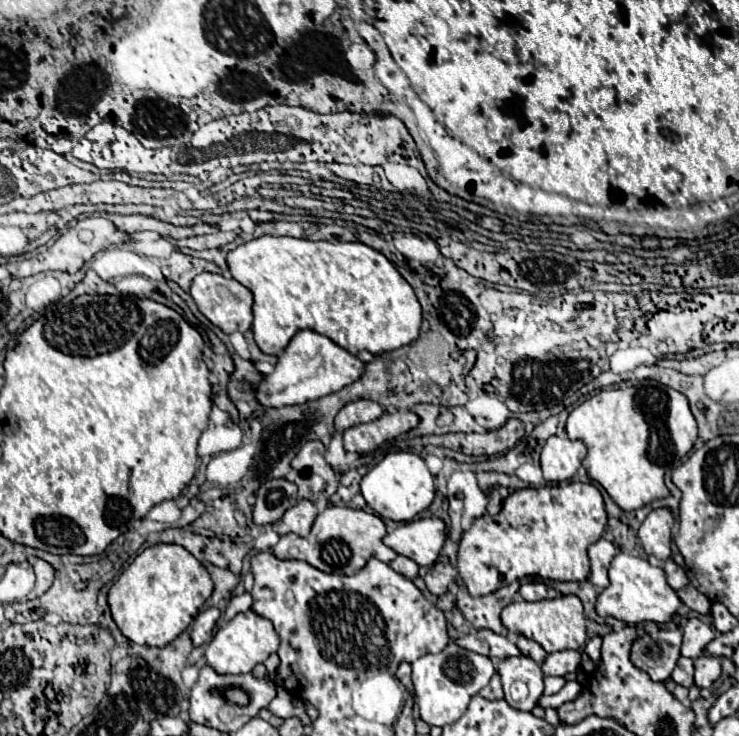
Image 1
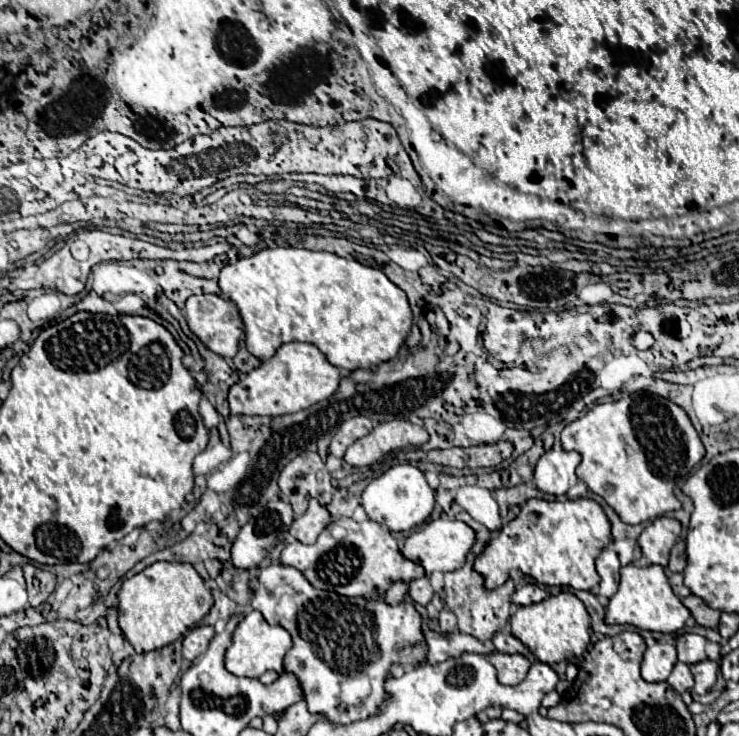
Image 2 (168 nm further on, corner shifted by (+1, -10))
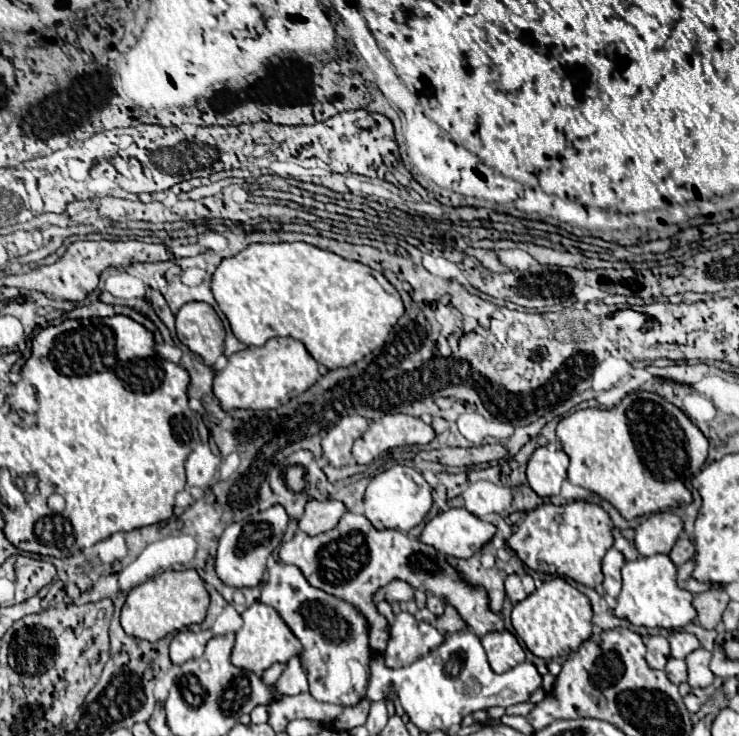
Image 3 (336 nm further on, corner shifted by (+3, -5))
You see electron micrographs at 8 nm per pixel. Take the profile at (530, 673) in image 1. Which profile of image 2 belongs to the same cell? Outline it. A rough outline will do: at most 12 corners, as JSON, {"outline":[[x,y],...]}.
{"outline":[[492,654],[488,662],[498,670],[504,686],[520,684],[530,660],[520,654]]}

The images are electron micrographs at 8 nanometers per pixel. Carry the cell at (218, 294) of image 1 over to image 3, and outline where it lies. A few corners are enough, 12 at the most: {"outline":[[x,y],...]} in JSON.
{"outline":[[186,303],[176,335],[206,365],[224,353],[224,327],[210,305]]}

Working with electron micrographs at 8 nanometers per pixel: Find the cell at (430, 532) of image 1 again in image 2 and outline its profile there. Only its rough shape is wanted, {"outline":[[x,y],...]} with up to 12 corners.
{"outline":[[442,516],[422,526],[400,552],[434,570],[466,560],[474,530]]}

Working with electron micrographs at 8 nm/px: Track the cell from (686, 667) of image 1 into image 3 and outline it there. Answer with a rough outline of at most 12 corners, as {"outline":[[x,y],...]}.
{"outline":[[668,659],[664,671],[674,685],[686,681],[686,661]]}

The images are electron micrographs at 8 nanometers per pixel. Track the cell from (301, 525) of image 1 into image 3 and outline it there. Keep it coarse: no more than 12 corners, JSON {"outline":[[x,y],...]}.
{"outline":[[308,501],[300,531],[320,535],[338,525],[342,501]]}

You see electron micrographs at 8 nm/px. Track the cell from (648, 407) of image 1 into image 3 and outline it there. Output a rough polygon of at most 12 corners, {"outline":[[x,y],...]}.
{"outline":[[648,391],[560,419],[568,481],[626,519],[692,503],[710,447]]}

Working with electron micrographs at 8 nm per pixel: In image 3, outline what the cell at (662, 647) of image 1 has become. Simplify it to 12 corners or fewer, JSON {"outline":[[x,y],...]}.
{"outline":[[646,637],[646,661],[664,669],[670,645],[664,637]]}

